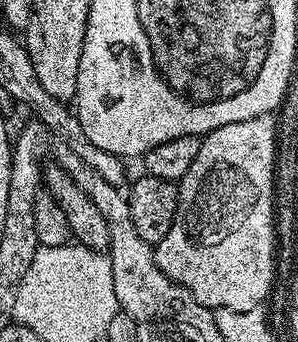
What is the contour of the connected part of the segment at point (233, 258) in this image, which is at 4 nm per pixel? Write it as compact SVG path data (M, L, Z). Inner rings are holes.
M268 113L243 119L239 123L227 123L217 129L211 129L201 137L199 155L195 155L195 163L183 175L177 190L177 214L171 223L171 231L162 239L153 251L157 266L173 280L176 285L183 286L186 291L201 305L209 309L230 309L231 311L251 311L258 308L261 300L268 298L275 288L275 224L274 224L274 165L277 162L277 130L278 122Z

